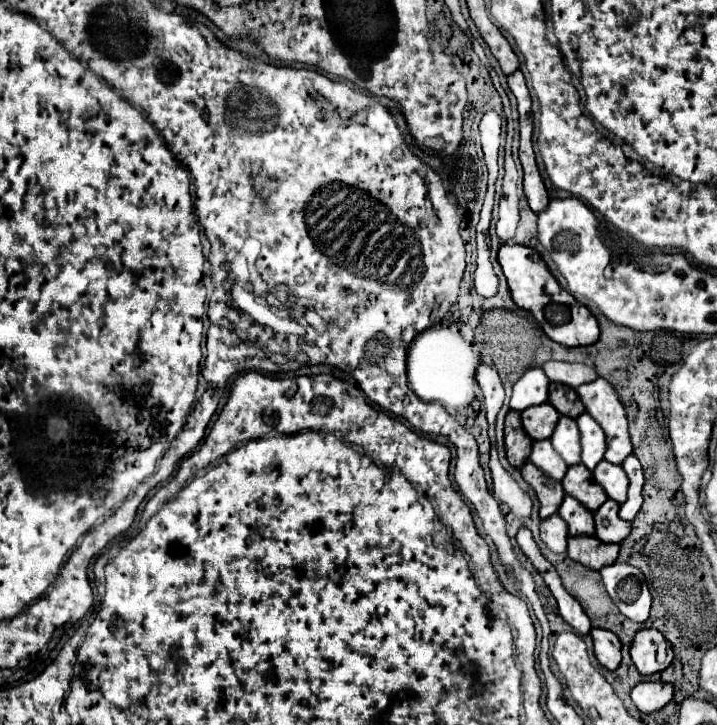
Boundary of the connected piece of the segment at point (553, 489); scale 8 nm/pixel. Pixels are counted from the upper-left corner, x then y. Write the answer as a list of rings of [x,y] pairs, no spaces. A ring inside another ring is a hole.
[[[527,461],[527,463],[521,467],[521,475],[523,475],[523,479],[535,489],[535,493],[537,493],[537,497],[539,497],[539,503],[541,503],[539,517],[541,517],[541,519],[551,517],[551,515],[559,509],[559,505],[561,505],[561,501],[563,501],[563,497],[565,497],[565,491],[563,491],[563,487],[561,487],[561,483],[555,481],[555,479],[549,479],[549,477],[547,477],[541,469],[537,469],[531,461]]]

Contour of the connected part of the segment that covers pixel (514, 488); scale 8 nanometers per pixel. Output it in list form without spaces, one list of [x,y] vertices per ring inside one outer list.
[[[491,453],[489,469],[493,477],[493,497],[505,503],[517,517],[527,517],[531,513],[531,497],[519,487],[519,483],[501,467],[495,453]]]

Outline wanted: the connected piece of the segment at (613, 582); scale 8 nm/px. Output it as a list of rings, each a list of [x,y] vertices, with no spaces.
[[[613,563],[603,567],[601,571],[607,593],[619,611],[637,623],[645,623],[651,609],[651,593],[647,587],[647,579],[643,573],[627,563]]]

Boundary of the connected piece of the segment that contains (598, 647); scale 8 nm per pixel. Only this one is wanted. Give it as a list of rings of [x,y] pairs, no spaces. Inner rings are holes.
[[[597,627],[591,629],[591,637],[593,637],[597,661],[609,671],[617,669],[621,663],[621,641],[619,641],[619,637],[613,631],[597,629]]]

